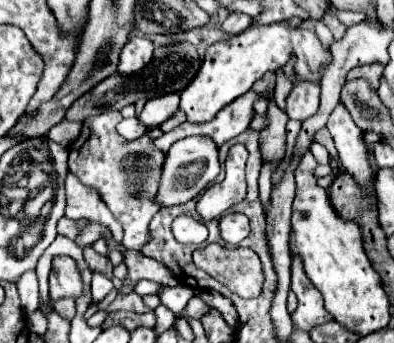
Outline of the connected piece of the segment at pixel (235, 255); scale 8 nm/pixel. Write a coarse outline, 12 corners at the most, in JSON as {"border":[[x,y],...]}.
{"border":[[208,244],[194,264],[218,282],[262,290],[262,266],[250,248]]}

